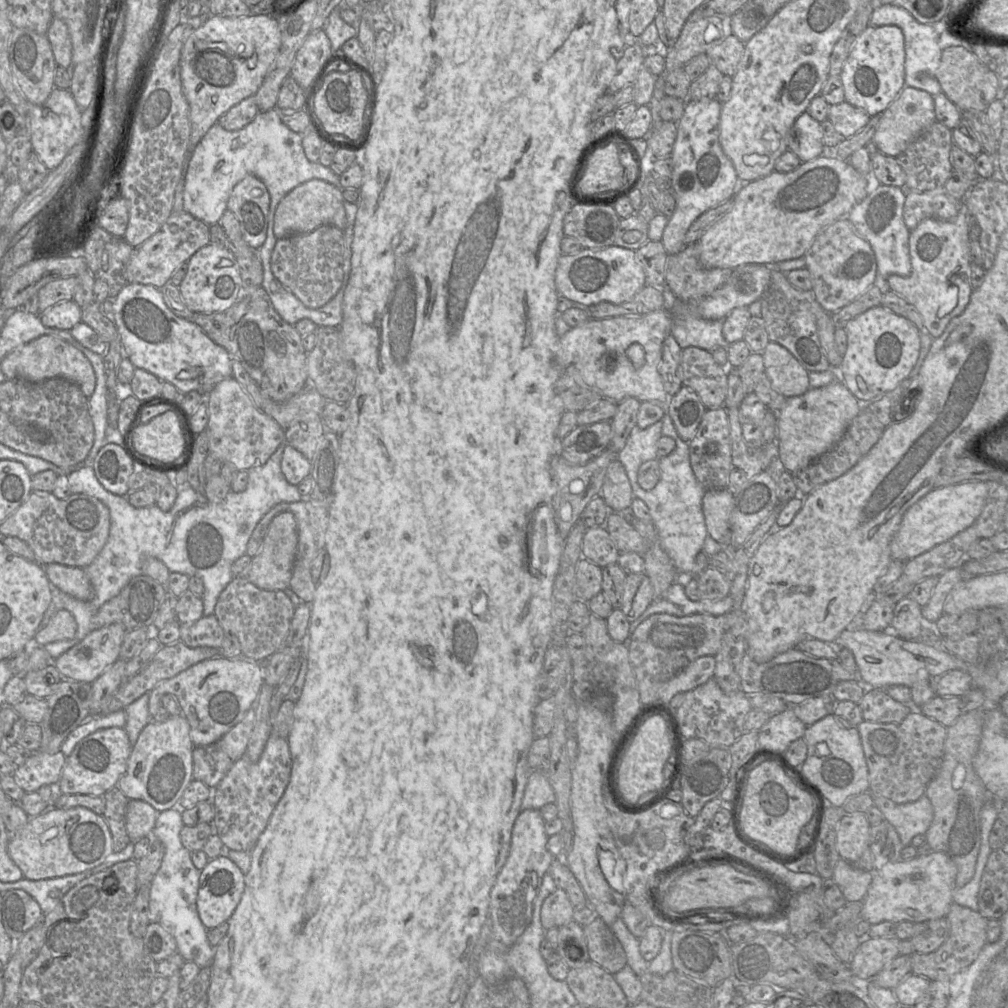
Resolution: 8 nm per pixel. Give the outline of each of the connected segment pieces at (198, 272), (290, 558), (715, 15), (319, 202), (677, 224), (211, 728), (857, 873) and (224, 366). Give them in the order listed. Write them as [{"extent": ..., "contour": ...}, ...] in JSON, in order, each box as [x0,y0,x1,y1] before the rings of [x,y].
[{"extent":[178,244,242,313],"contour":[[[215,244],[200,248],[187,261],[187,272],[178,286],[187,307],[193,313],[225,312],[237,300],[242,287],[240,268],[235,255],[227,247]]]},{"extent":[246,512,298,590],"contour":[[[282,512],[271,521],[261,550],[252,558],[246,579],[264,590],[286,590],[292,576],[298,542],[297,521],[291,512]]]},{"extent":[666,9,732,71],"contour":[[[696,9],[678,39],[666,51],[666,71],[683,68],[693,57],[706,53],[732,35],[731,18],[711,9]]]},{"extent":[274,179,346,239],"contour":[[[321,179],[308,180],[286,194],[279,202],[274,215],[274,235],[277,239],[309,233],[322,225],[346,228],[346,212],[342,187]]]},{"extent":[661,97,740,255],"contour":[[[707,97],[700,100],[686,101],[684,114],[677,122],[677,137],[671,153],[673,172],[670,177],[670,186],[674,191],[676,207],[669,217],[661,239],[668,255],[676,254],[684,248],[685,234],[696,218],[708,209],[733,198],[739,187],[740,180],[736,174],[734,165],[724,154],[719,141],[722,104],[723,103],[720,103],[716,98]]]},{"extent":[148,655,263,746],"contour":[[[221,655],[198,662],[176,676],[162,680],[149,693],[148,711],[155,714],[162,707],[161,697],[171,694],[176,697],[181,708],[181,714],[189,723],[189,736],[194,746],[205,746],[215,742],[234,727],[243,718],[245,713],[253,707],[263,685],[262,662],[244,658],[225,658]]]},{"extent":[831,858,873,901],"contour":[[[840,858],[831,878],[847,901],[862,901],[873,879],[873,872],[856,868]]]},{"extent":[113,283,233,395],"contour":[[[127,283],[114,299],[113,315],[124,355],[135,368],[146,370],[161,381],[173,384],[180,392],[195,390],[207,395],[219,382],[233,376],[231,356],[228,351],[215,343],[191,319],[184,319],[173,313],[165,304],[160,289],[152,285]]]}]

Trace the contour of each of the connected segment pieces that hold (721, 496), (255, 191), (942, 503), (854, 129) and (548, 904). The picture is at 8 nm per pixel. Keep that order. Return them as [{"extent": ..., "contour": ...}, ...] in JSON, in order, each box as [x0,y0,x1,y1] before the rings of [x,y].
[{"extent":[702,488,734,544],"contour":[[[727,488],[706,490],[702,498],[702,511],[708,535],[720,544],[730,544],[730,516],[734,497]]]},{"extent":[227,175,270,250],"contour":[[[248,175],[238,182],[228,198],[227,208],[238,220],[242,239],[258,250],[266,240],[270,194],[256,176]]]},{"extent":[890,481,988,561],"contour":[[[969,481],[934,488],[905,512],[890,543],[894,560],[908,561],[951,539],[979,517],[988,496],[988,482]]]},{"extent":[828,101,871,138],"contour":[[[845,101],[829,106],[828,120],[845,138],[851,137],[863,129],[870,118],[871,116],[865,110]]]},{"extent":[541,888,574,930],"contour":[[[557,888],[548,895],[541,907],[541,923],[545,930],[565,925],[573,920],[574,906],[567,893]]]}]

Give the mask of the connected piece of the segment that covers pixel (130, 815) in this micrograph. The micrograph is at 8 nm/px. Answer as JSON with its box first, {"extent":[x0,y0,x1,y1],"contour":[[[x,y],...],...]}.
{"extent":[125,800,158,842],"contour":[[[129,800],[126,807],[125,826],[131,842],[151,836],[158,813],[143,800]]]}

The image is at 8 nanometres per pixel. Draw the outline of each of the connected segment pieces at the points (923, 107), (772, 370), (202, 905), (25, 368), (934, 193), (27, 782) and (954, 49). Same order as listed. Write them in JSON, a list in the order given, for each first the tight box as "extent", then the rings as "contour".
[{"extent":[872,86,935,157],"contour":[[[905,86],[882,113],[872,138],[873,147],[887,156],[897,157],[935,121],[933,96],[925,91]]]},{"extent":[762,341,810,398],"contour":[[[769,341],[762,356],[765,373],[776,392],[788,398],[802,395],[810,388],[809,371],[785,347]]]},{"extent":[196,856,245,930],"contour":[[[227,856],[208,860],[200,873],[196,900],[200,920],[207,930],[228,921],[244,888],[245,874]]]},{"extent":[1,335,96,397],"contour":[[[52,335],[41,336],[7,354],[1,363],[6,379],[24,379],[29,382],[42,382],[60,377],[74,382],[82,393],[91,397],[96,387],[96,376],[90,361],[77,348]]]},{"extent":[903,186,961,231],"contour":[[[944,186],[928,191],[907,191],[903,208],[904,223],[912,231],[927,218],[954,221],[961,201],[949,195]]]},{"extent":[13,751,65,793],"contour":[[[61,751],[31,753],[27,761],[16,768],[13,777],[25,793],[36,792],[41,786],[58,783],[65,760]]]},{"extent":[935,46,998,111],"contour":[[[951,46],[942,50],[940,65],[935,73],[935,78],[941,86],[942,93],[961,111],[986,111],[996,99],[998,90],[996,74],[963,46]]]}]

